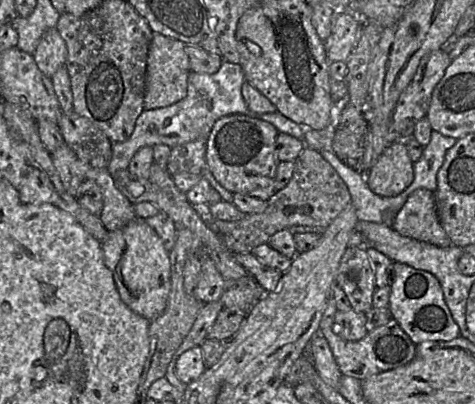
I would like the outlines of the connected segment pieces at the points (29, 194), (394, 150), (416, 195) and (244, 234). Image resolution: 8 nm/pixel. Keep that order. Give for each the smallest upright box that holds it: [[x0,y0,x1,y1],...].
[[19,165,53,204],[364,141,414,197],[391,188,452,246],[208,146,351,253]]

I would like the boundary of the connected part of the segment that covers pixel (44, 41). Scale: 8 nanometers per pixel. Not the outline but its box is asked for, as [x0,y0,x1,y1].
[32,27,67,77]

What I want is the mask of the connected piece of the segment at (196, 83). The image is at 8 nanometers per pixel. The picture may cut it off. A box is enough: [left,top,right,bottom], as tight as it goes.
[108,61,306,176]

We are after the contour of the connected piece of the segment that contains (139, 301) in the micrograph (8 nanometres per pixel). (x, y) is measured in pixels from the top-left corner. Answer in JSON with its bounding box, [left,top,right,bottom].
[102,217,171,321]

